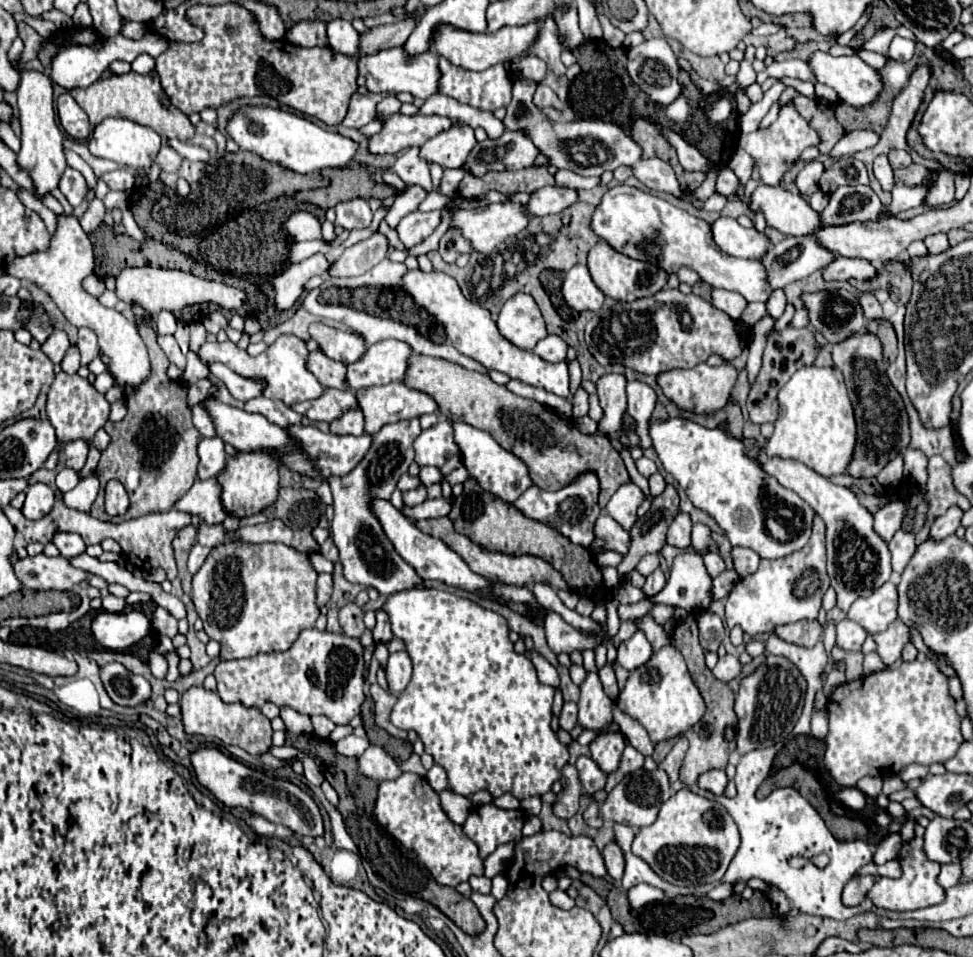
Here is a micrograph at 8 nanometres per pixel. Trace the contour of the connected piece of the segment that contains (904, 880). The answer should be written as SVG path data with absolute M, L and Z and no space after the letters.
M913 838L909 842L903 844L901 854L899 854L899 862L903 868L903 876L893 880L893 878L877 878L877 882L873 884L873 888L869 890L867 898L877 906L877 908L885 908L885 910L917 910L917 908L925 908L925 906L933 906L939 904L945 898L945 890L937 884L937 874L939 874L939 864L931 862L925 856L923 850L923 838Z

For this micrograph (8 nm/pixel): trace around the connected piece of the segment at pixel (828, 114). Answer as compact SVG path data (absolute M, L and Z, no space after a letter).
M797 94L791 104L797 108L797 112L809 122L809 126L817 132L819 136L819 152L821 154L829 154L833 150L833 146L843 138L843 128L841 124L835 120L833 114L833 106L829 106L823 100L809 100L803 94Z

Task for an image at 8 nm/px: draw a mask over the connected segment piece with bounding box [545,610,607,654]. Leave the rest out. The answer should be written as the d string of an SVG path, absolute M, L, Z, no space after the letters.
M551 610L545 612L545 636L547 636L549 648L551 648L555 654L561 654L561 652L567 652L567 654L569 654L569 652L573 652L573 650L583 650L583 648L593 650L601 640L607 640L607 638L601 638L601 636L585 636L585 634L577 632L573 626L569 626L569 624L561 618L561 614L551 612Z

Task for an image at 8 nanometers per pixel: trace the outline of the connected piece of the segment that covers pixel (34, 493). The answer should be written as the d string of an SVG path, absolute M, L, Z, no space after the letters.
M31 484L27 488L27 498L25 498L21 512L27 520L39 520L45 514L49 514L53 502L55 502L53 488L45 486L45 484Z

